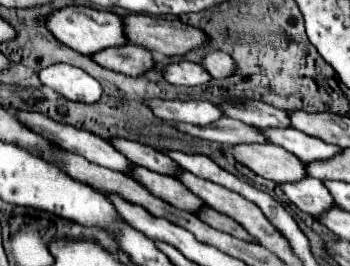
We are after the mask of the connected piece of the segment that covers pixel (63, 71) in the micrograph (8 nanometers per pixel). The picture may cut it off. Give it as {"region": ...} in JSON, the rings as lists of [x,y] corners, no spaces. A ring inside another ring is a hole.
{"region":[[[70,64],[46,66],[44,70],[38,72],[38,78],[44,86],[52,88],[54,92],[72,102],[94,104],[100,100],[102,94],[102,88],[96,78]]]}

